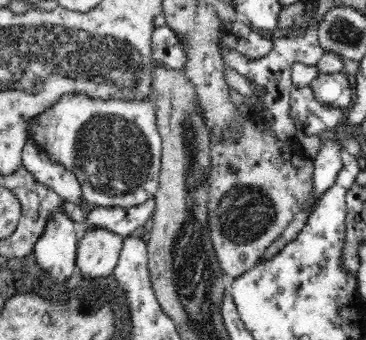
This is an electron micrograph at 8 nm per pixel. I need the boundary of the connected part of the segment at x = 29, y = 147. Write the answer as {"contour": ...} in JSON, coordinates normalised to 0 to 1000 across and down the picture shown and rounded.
{"contour":[[[85,374],[74,385],[71,418],[60,435],[63,482],[98,521],[128,541],[167,582],[213,597],[224,582],[221,547],[199,500],[186,500],[153,471],[137,441],[126,441],[98,409]]]}

